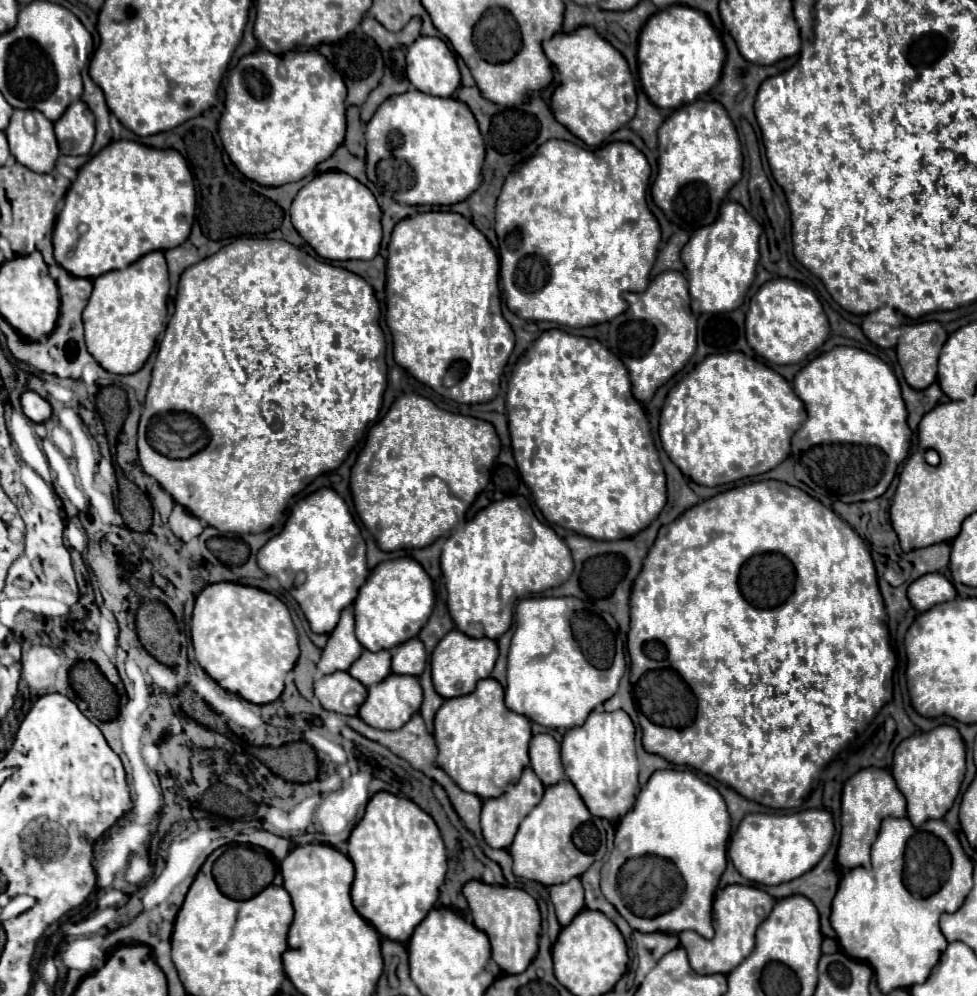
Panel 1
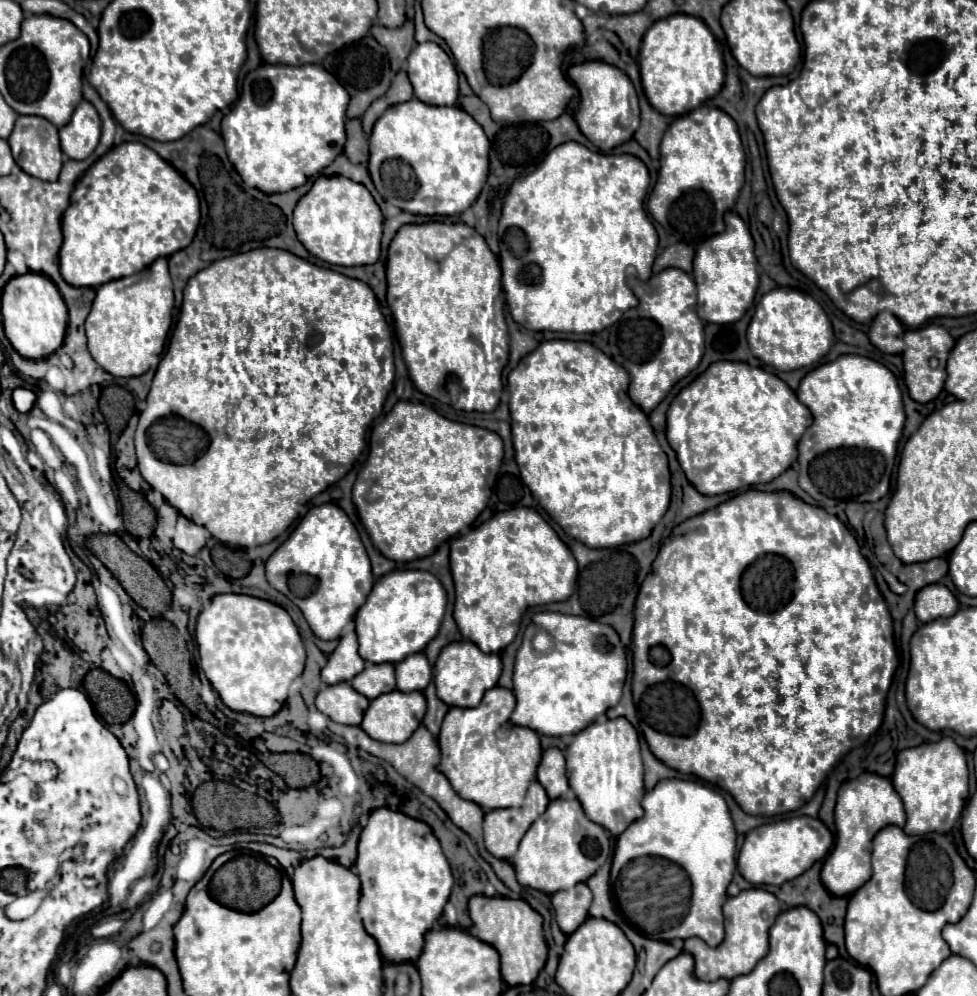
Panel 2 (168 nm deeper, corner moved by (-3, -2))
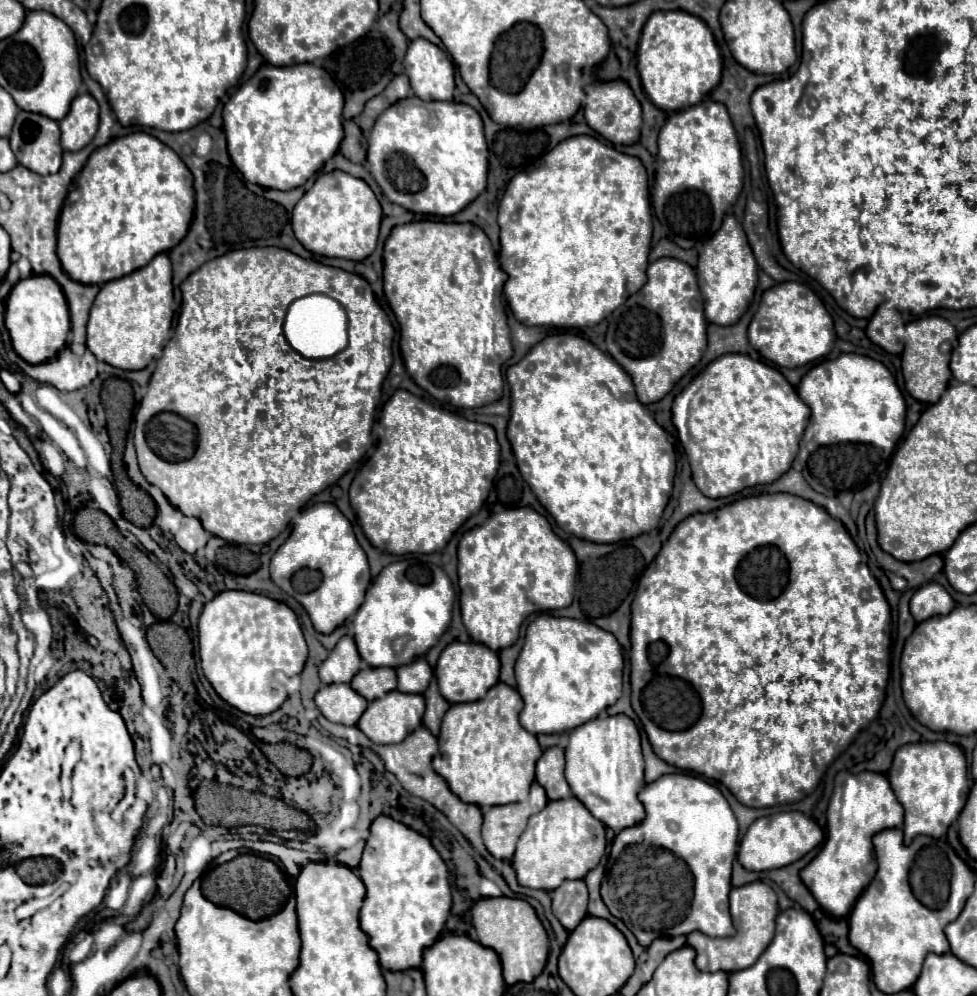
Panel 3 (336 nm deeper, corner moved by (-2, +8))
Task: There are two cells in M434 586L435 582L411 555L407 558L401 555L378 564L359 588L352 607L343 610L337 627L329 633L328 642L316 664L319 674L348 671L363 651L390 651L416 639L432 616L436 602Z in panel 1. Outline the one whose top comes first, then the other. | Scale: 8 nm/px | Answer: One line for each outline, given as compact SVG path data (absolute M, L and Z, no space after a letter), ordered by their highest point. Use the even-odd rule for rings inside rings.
M411 555L381 562L370 571L352 605L357 639L364 651L390 651L416 639L432 616L436 602L434 586L435 582Z
M352 607L343 610L337 627L329 633L328 642L322 649L322 656L316 668L321 675L348 671L350 665L361 657L364 651L356 635L355 619Z

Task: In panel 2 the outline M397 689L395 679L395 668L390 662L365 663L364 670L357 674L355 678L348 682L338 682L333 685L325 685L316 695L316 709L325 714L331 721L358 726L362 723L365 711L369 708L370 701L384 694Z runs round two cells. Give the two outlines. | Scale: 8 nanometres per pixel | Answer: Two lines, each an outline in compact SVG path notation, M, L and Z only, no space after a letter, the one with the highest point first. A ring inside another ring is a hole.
M390 662L365 663L364 670L350 680L350 686L370 701L384 694L397 689L395 679L395 668Z
M348 682L325 685L316 695L316 709L331 721L358 726L362 723L370 700L350 686Z

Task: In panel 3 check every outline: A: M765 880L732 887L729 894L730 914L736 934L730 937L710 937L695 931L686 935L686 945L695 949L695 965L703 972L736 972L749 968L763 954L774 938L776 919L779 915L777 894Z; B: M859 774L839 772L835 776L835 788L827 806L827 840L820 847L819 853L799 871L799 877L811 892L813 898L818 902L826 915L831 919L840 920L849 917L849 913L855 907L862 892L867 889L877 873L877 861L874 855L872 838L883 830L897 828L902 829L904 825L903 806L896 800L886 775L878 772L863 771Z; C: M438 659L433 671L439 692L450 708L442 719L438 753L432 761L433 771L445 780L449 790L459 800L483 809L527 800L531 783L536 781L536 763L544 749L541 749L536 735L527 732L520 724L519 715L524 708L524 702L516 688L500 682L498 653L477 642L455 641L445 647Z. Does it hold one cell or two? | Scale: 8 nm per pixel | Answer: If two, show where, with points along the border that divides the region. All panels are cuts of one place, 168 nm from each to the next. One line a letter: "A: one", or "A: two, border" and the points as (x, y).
A: one
B: one
C: two, border (499, 682), (480, 699), (452, 703), (450, 705)

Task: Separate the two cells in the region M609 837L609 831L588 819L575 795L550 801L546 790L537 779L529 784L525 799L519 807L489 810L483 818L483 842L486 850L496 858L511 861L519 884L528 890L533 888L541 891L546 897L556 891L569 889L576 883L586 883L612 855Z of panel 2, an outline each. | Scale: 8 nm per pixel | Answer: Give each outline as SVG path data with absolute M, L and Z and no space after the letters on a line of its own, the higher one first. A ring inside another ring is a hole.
M535 779L529 784L525 799L519 807L487 811L483 818L483 842L486 850L496 858L511 861L513 856L516 855L521 838L524 837L530 825L546 810L549 802L551 801L546 790Z
M575 795L555 798L521 838L511 864L515 866L516 878L521 886L541 891L549 897L576 883L586 883L612 855L609 837L609 831L588 819Z

